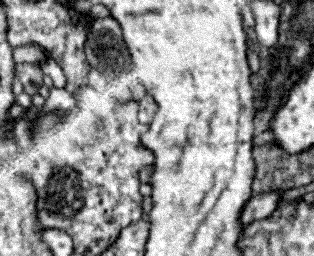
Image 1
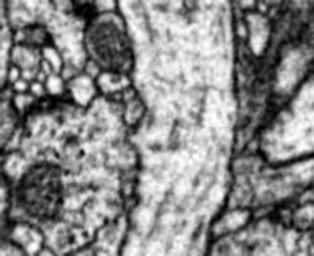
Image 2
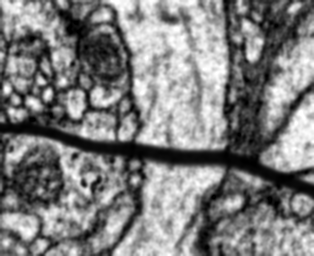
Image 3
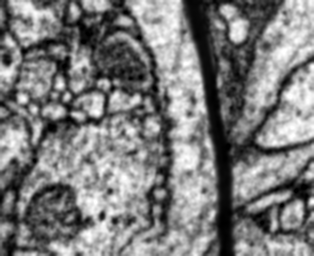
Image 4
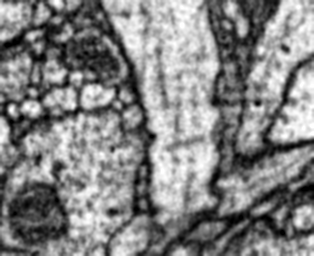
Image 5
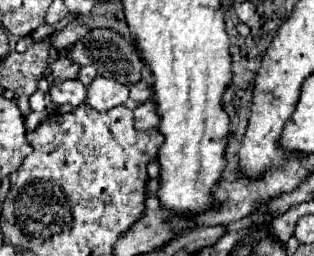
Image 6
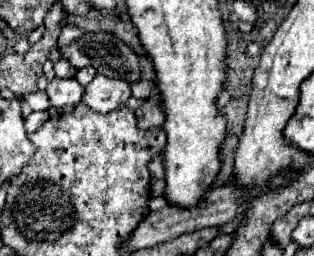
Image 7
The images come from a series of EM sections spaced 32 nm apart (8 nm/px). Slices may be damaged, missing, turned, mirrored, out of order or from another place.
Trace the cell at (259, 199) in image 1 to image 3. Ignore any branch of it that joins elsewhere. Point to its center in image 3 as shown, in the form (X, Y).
(224, 206)

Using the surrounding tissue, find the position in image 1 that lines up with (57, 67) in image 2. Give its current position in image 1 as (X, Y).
(59, 79)

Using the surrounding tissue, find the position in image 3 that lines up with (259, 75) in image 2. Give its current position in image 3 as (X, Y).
(253, 90)

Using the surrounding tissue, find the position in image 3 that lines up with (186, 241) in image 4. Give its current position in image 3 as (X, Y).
(162, 228)

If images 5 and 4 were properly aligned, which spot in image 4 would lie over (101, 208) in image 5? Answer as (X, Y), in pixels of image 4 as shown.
(118, 215)

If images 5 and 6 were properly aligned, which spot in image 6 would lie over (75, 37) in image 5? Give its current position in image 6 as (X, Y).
(90, 34)

